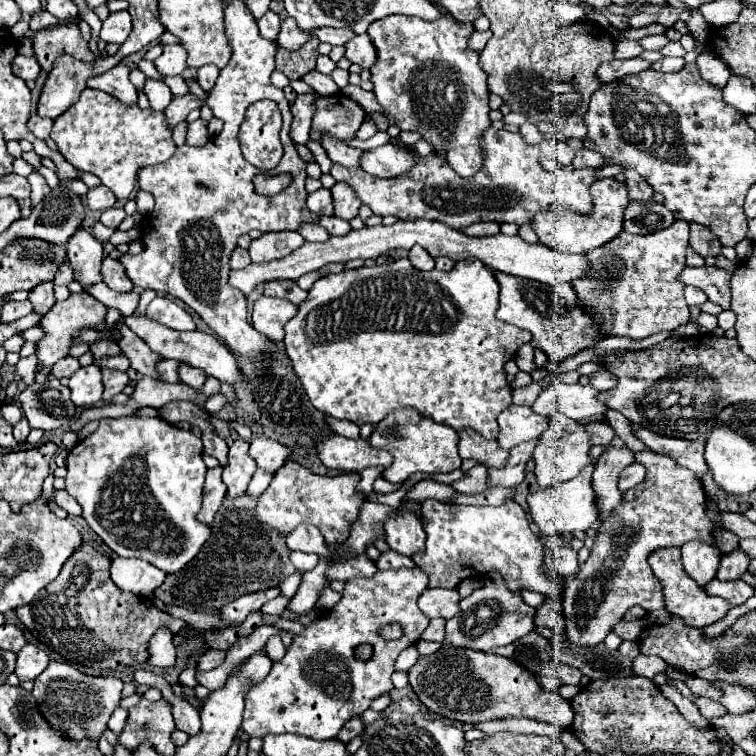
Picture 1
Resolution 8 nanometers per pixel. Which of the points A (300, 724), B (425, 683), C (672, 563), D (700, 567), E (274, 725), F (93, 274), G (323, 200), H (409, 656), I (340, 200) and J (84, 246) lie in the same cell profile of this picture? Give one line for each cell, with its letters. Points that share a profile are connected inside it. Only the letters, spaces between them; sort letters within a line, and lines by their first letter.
A E
B
C
D
F J
G
H
I

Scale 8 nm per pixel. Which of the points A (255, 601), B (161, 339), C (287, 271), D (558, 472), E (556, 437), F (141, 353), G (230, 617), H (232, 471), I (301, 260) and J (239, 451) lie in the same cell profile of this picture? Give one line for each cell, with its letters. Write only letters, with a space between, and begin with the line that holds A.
A G
B
C I
D E
F
H J

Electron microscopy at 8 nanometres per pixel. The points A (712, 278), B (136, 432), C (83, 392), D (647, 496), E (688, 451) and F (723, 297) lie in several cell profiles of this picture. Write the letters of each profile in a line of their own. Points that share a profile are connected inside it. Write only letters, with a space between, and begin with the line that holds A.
A F
B
C
D
E

